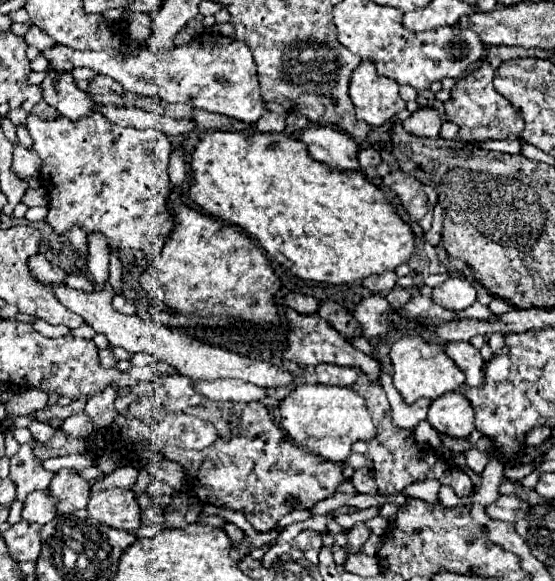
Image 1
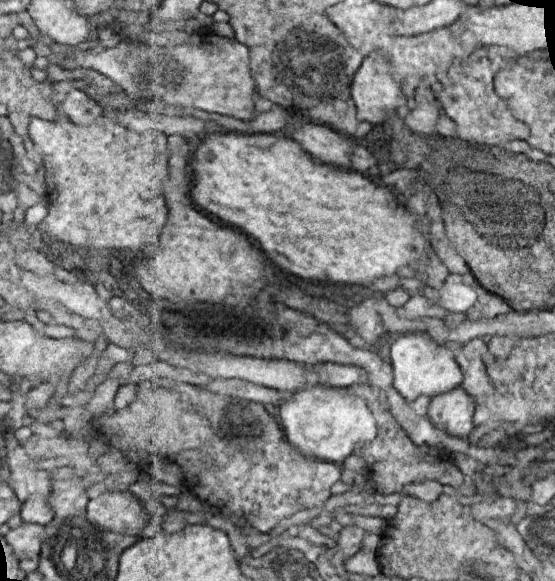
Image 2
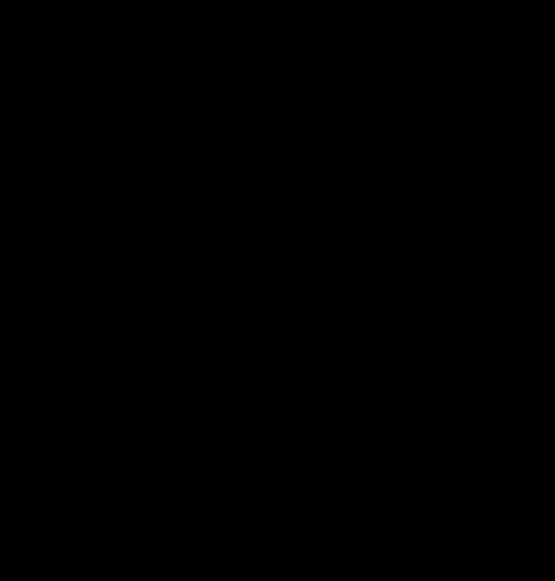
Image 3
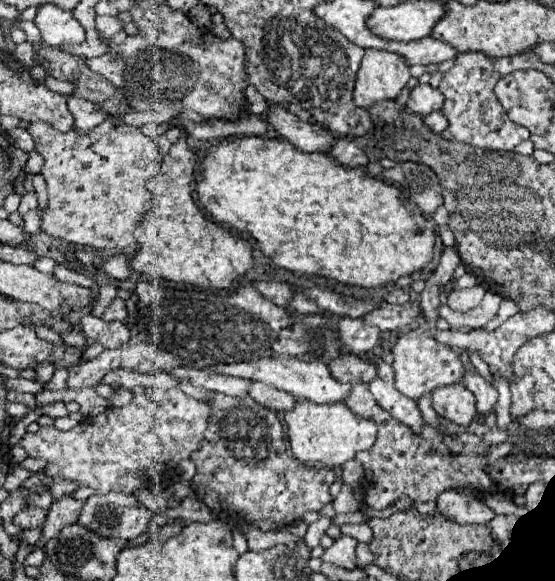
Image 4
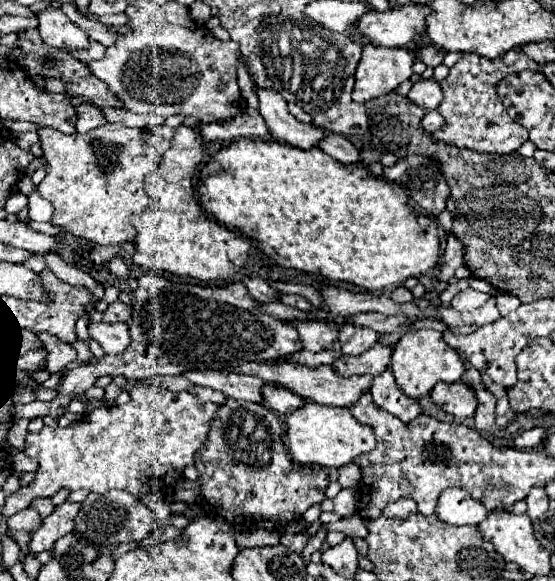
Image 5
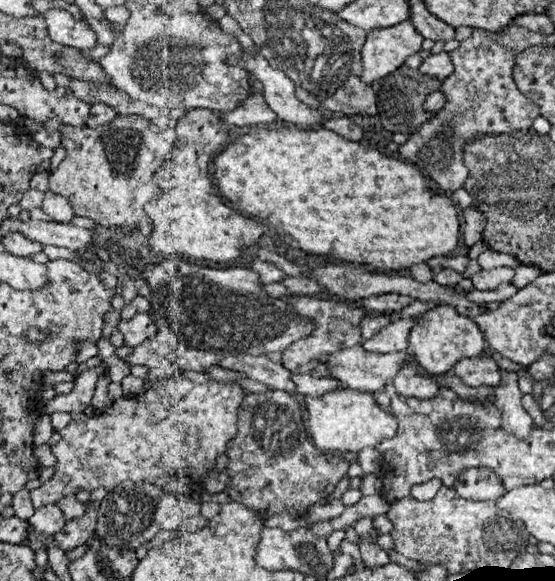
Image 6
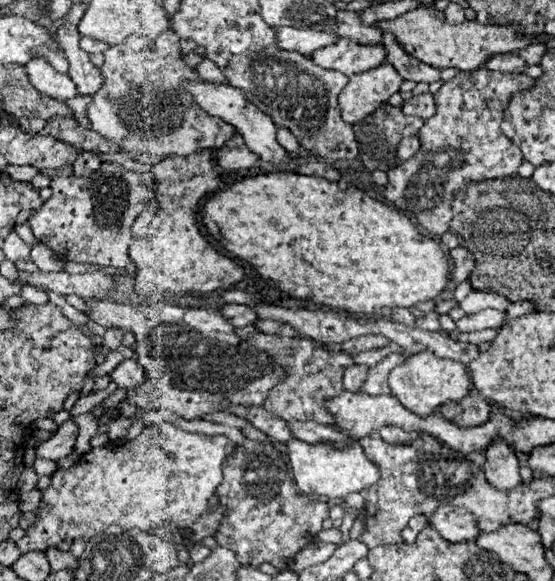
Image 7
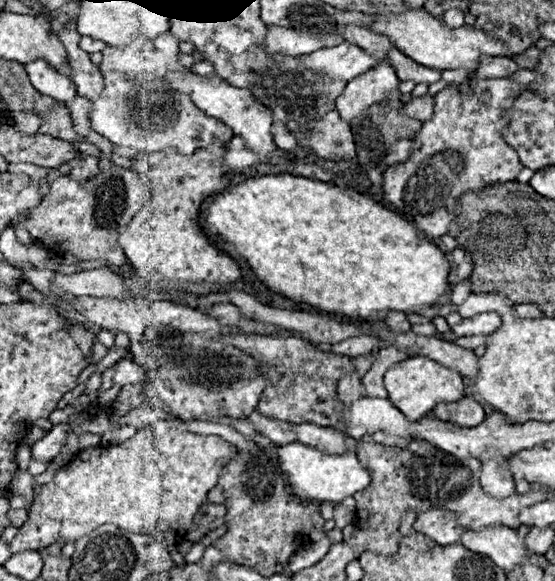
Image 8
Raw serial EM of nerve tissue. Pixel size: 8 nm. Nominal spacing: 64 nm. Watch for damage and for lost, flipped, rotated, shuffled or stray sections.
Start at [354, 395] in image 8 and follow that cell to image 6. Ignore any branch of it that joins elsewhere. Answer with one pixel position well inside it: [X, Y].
[373, 324]

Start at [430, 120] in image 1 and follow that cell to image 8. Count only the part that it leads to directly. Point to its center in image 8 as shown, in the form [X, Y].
[420, 106]

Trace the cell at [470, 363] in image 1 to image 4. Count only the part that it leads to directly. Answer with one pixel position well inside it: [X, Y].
[487, 397]

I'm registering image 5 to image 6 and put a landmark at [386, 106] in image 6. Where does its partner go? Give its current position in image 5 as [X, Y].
[375, 125]

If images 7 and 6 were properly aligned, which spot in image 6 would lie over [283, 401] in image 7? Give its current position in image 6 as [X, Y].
[299, 357]

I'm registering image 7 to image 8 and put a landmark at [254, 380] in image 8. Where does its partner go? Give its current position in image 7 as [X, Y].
[259, 379]

